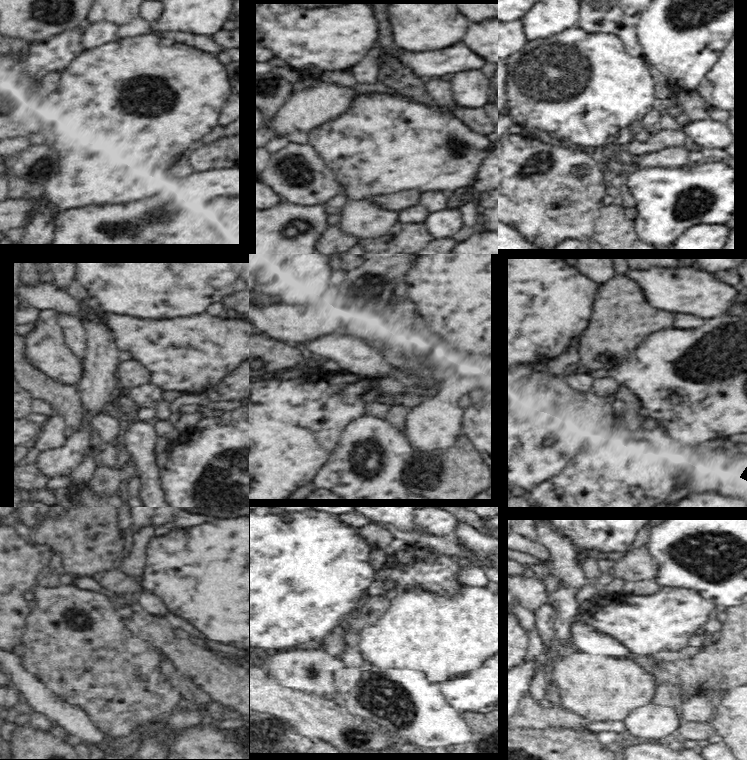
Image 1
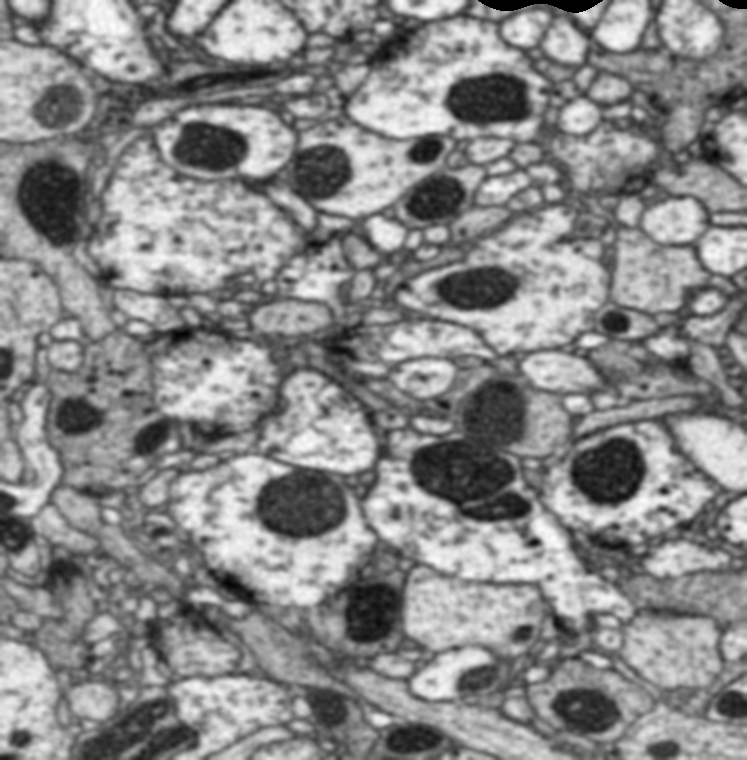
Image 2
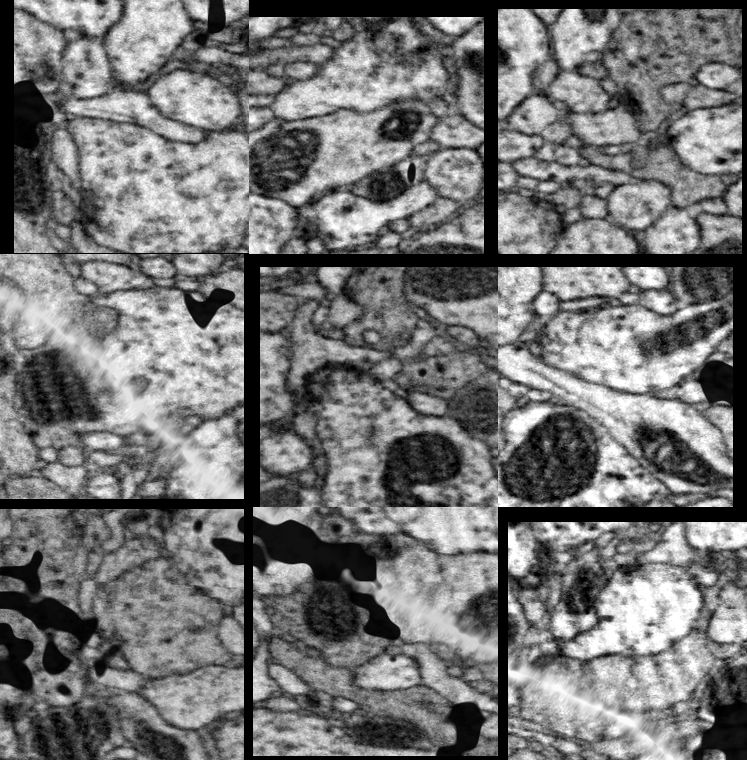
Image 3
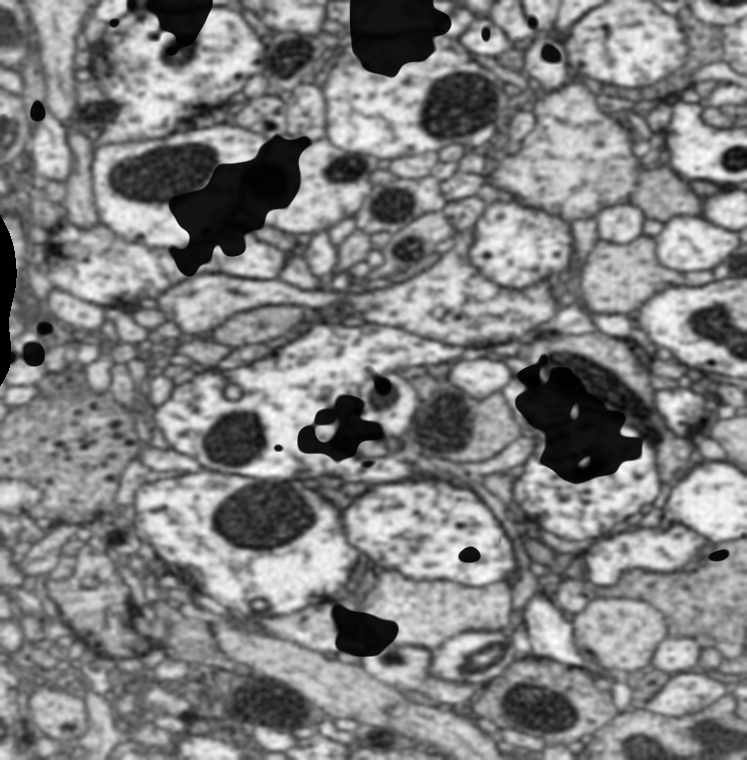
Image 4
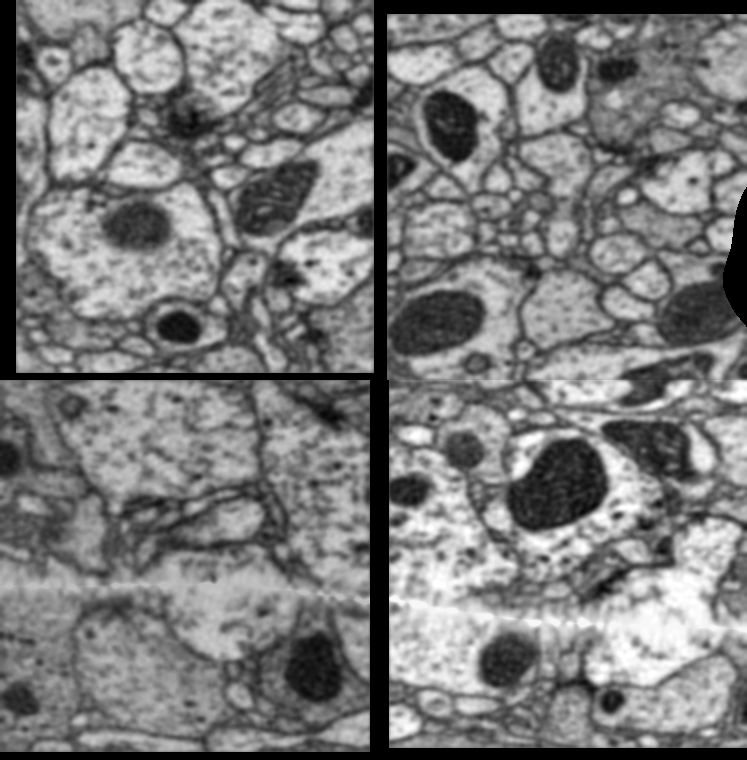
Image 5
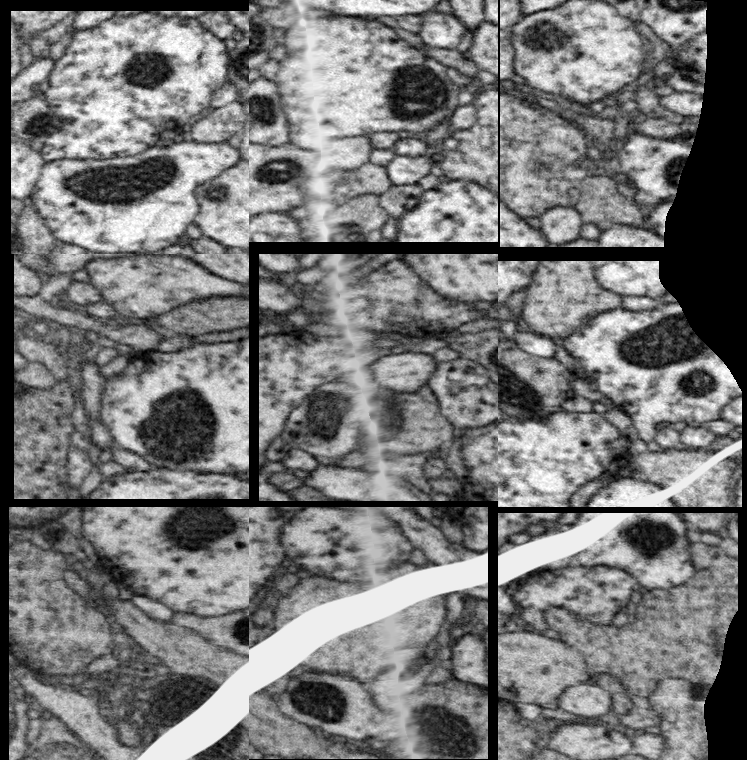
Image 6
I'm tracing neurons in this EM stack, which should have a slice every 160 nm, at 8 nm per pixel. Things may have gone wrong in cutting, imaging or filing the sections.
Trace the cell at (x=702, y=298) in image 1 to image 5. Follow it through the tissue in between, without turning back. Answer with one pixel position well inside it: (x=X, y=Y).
(x=652, y=282)

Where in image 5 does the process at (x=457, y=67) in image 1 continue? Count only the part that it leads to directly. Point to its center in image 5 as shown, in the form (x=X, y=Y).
(x=303, y=29)

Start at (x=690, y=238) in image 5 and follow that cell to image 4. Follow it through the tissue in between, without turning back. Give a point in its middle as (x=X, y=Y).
(x=660, y=193)

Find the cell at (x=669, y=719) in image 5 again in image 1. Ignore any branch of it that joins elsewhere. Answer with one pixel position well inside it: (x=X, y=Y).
(x=595, y=686)

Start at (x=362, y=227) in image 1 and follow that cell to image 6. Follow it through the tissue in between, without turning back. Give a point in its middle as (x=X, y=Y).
(x=349, y=154)

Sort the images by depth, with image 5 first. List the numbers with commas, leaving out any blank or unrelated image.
5, 3, 2, 4, 6, 1

